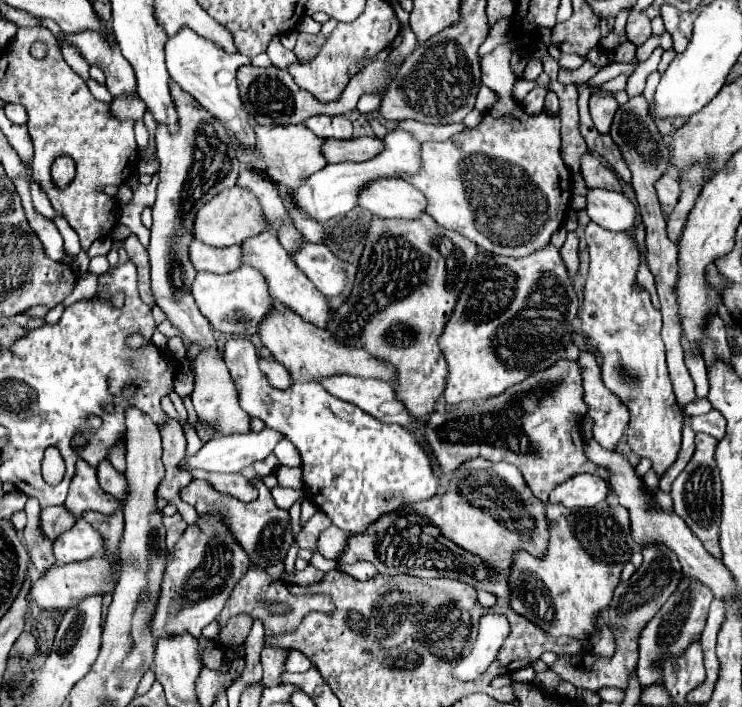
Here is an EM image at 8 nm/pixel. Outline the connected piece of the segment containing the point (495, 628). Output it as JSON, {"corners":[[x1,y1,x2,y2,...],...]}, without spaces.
{"corners":[[489,613,481,617,479,635,471,655,463,657,453,667,452,674,461,681,473,681,487,670,510,632,509,621,503,615]]}

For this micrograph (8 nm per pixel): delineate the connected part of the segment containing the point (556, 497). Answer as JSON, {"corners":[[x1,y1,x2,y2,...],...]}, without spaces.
{"corners":[[577,475,569,481,563,481,549,493,549,503,561,503,567,509,589,509,605,501,609,495,607,483,595,475]]}

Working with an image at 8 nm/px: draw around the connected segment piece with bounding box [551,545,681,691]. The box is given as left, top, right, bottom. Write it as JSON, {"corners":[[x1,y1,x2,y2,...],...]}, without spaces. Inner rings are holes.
{"corners":[[647,545,643,549,641,567,633,573,633,577,627,581,627,585,621,583,615,589,615,597,613,597,611,605,607,609,607,617,611,619,611,623,615,627,613,633,615,633,615,641,617,641,617,651,615,651,613,659,601,659,599,669,589,671,585,667,573,667,569,655,559,655,557,661,551,665,551,669,555,673,559,673,565,681,569,681,569,683,573,683,575,687,581,687,581,689,591,689,591,691,597,691,601,687,625,689,629,673,635,667,639,633,649,623,649,619,661,609,661,605,669,599,669,595,677,589,679,577,681,577,681,565,679,565,675,553,671,553,663,545]]}

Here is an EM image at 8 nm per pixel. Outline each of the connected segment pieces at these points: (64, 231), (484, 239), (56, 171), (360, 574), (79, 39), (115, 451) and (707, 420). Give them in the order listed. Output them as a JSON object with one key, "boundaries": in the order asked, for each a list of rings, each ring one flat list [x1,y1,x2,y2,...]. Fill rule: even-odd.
{"boundaries":[[[55,217,55,225,57,225,57,229,59,229,59,233,61,233,61,237,63,237,63,241,65,241,65,253,67,255,73,255,73,257,77,257,79,255,79,251,81,251,81,245,79,245,79,237,77,237,77,233,69,227,69,223,65,223,65,219,63,217]],[[503,43,479,59,481,83,497,93,497,103,483,115,483,121,477,127,465,129,443,143,423,143,423,169,407,181,427,197,427,213,441,227,461,233,487,253,521,259,549,245,551,235,563,225,567,205,561,193,561,181,569,179,569,169,561,157,561,119,547,113,527,115,513,97,517,75,511,69,511,55,509,43]],[[57,157,57,161,51,167,51,175,53,175,53,183,57,187,67,187,71,183,71,179,75,177,75,163,71,157]],[[359,561,359,563,353,563,353,565,339,565,339,569,345,571,347,575,351,575,351,577,361,579,361,581,367,581,367,579,377,575,375,567,371,563,367,563,367,561]],[[85,31,75,35,65,35,59,39,59,43,71,43,79,49,79,53,91,63,103,69,107,77,107,89,113,97,119,97,121,93,135,91,135,73,129,61,121,55,115,41,109,41,107,35,101,31]],[[118,441,115,445,113,445,113,447,110,448,108,453,108,460,111,462,113,467,122,474,124,474,126,470,125,453,125,441]],[[711,409,705,415,691,417,691,429,695,433,707,433,715,439,721,439,725,437,725,417,721,417,721,413,717,413,715,409]]]}

